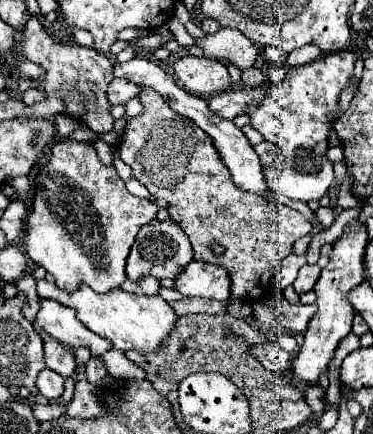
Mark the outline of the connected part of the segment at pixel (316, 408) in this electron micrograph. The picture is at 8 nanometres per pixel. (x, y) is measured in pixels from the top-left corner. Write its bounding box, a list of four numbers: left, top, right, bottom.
[304,384,326,414]

